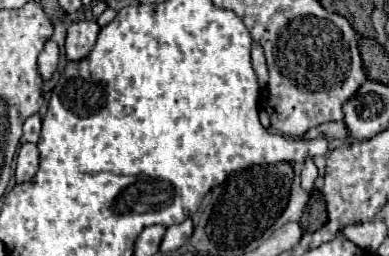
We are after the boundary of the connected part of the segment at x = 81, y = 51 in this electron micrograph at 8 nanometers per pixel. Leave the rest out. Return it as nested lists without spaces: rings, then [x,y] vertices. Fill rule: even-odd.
[[[77,21],[71,23],[67,27],[67,43],[65,43],[65,51],[67,51],[67,59],[69,61],[81,61],[83,57],[87,57],[97,41],[101,27],[97,21]]]

